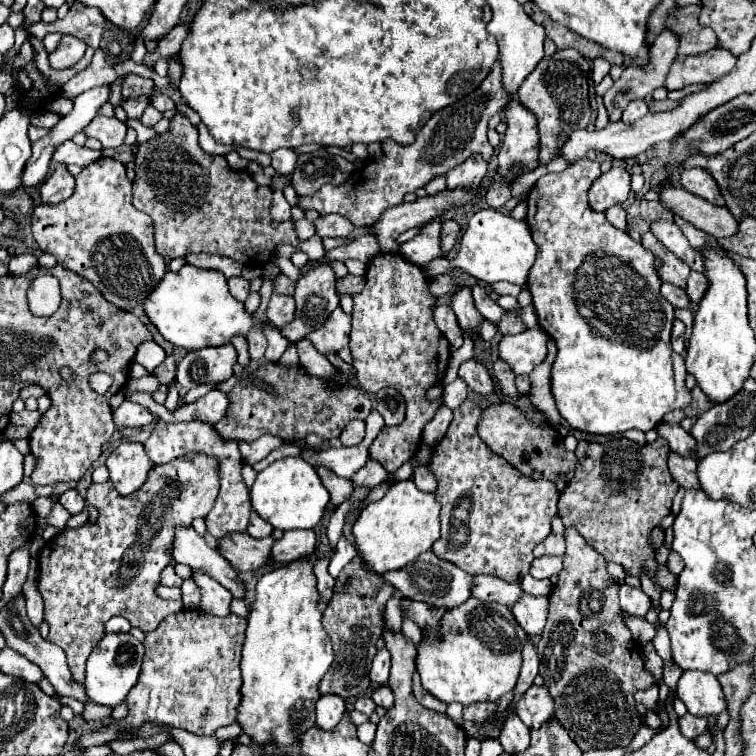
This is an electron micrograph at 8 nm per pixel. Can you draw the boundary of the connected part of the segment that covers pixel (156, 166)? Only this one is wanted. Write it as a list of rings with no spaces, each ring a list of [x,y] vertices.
[[[176,113],[170,119],[170,129],[154,139],[140,143],[136,151],[136,177],[132,181],[134,207],[148,213],[154,219],[156,231],[156,251],[162,257],[186,257],[190,253],[212,253],[240,261],[246,267],[264,267],[272,259],[272,249],[278,243],[290,243],[298,247],[298,237],[294,223],[286,221],[276,225],[268,217],[268,207],[272,201],[272,189],[258,185],[248,171],[230,169],[224,155],[210,155],[200,149],[196,127],[188,121],[184,113]]]

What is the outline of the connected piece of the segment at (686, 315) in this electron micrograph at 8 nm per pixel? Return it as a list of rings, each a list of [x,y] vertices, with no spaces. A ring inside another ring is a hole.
[[[675,308],[674,313],[675,313],[675,318],[681,320],[686,326],[685,350],[683,353],[684,355],[686,355],[687,349],[688,349],[688,341],[689,341],[690,335],[692,334],[694,314],[689,309],[680,309],[680,308]]]

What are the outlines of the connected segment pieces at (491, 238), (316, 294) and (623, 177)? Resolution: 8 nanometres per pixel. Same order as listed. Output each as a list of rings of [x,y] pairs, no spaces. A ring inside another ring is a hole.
[[[480,209],[468,221],[468,227],[460,239],[460,251],[456,259],[436,258],[422,266],[427,277],[434,278],[453,269],[480,271],[480,281],[492,285],[496,281],[508,281],[524,287],[528,271],[536,259],[536,243],[526,221],[516,221],[510,215],[496,209]]]
[[[318,265],[298,279],[294,289],[294,321],[280,329],[282,337],[292,343],[302,341],[310,331],[322,327],[326,317],[340,305],[336,297],[336,275],[330,265]]]
[[[612,167],[608,173],[600,175],[598,181],[588,191],[588,205],[594,211],[604,211],[612,205],[626,201],[630,193],[630,171],[626,167]]]

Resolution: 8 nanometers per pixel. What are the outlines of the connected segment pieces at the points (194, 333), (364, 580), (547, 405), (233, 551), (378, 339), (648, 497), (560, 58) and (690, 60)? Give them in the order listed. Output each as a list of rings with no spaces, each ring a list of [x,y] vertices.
[[[184,265],[178,273],[166,271],[166,275],[158,281],[158,285],[152,289],[152,293],[144,301],[144,313],[148,315],[150,323],[160,331],[160,335],[170,341],[172,345],[184,347],[188,351],[202,349],[202,347],[218,347],[224,343],[230,343],[234,333],[248,335],[248,329],[252,329],[252,315],[244,313],[244,305],[236,301],[228,293],[226,277],[220,271],[214,269],[198,269],[194,265]]]
[[[358,553],[336,577],[334,597],[328,603],[324,611],[324,629],[328,631],[334,647],[334,663],[330,665],[328,673],[322,677],[318,691],[320,695],[340,695],[344,699],[358,697],[370,687],[368,679],[368,665],[372,663],[372,657],[376,655],[376,641],[382,633],[382,617],[384,617],[384,605],[388,601],[388,595],[394,593],[394,587],[384,581],[382,575],[370,571],[362,559],[362,553]]]
[[[548,339],[548,355],[546,359],[534,367],[534,371],[528,375],[530,377],[530,405],[540,411],[546,421],[550,425],[560,425],[562,423],[562,417],[552,401],[552,393],[550,393],[550,367],[552,367],[552,361],[556,357],[556,345],[552,339]]]
[[[228,533],[218,541],[218,551],[236,571],[256,571],[270,563],[272,543],[272,537],[252,539],[246,533]]]
[[[382,253],[376,255],[366,273],[366,287],[362,293],[354,295],[354,309],[352,309],[352,333],[350,333],[350,353],[352,353],[352,367],[356,369],[356,379],[364,391],[380,391],[382,387],[394,387],[402,393],[406,401],[406,419],[398,427],[384,427],[378,437],[368,447],[370,459],[378,461],[388,473],[394,473],[402,463],[406,463],[420,445],[424,425],[434,417],[440,399],[426,401],[426,391],[444,377],[444,369],[450,359],[450,345],[446,337],[436,329],[432,321],[432,307],[436,297],[428,291],[428,279],[418,265],[402,259],[396,253]]]
[[[628,439],[608,443],[580,441],[576,447],[576,471],[566,491],[560,495],[558,513],[564,525],[572,525],[606,561],[620,563],[630,575],[640,575],[642,567],[664,589],[676,589],[676,575],[666,565],[658,567],[654,551],[648,543],[648,533],[660,525],[670,513],[672,497],[678,487],[668,477],[668,443],[656,439],[650,445],[636,445]]]
[[[558,49],[554,55],[544,57],[520,85],[520,103],[538,119],[540,165],[550,163],[560,153],[572,131],[588,127],[592,119],[592,109],[588,103],[588,71],[588,59],[576,53],[576,49]]]
[[[712,49],[708,53],[676,59],[670,65],[664,87],[668,91],[678,91],[696,83],[712,83],[724,73],[730,73],[734,63],[736,57],[728,55],[728,51],[722,49]]]

